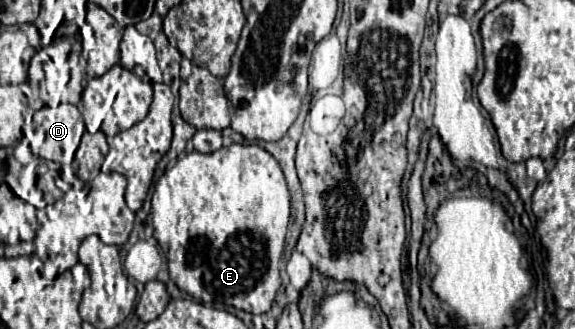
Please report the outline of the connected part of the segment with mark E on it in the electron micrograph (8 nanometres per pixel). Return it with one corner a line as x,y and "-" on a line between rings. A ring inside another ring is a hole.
231,143
227,147
221,147
213,153
199,153
199,151
191,151
189,155
185,153
183,157
177,159
177,163
173,167
169,167
155,183
155,191
153,191
153,207
151,207
151,215
153,215
153,237
157,239
157,243
161,245
161,249
167,255
169,261
169,275
175,281
175,285
181,291
187,291
191,297
203,301
205,305
213,305
213,303
223,303
223,305
231,305
235,309
243,309
249,313
267,313
273,305
275,293
281,287
281,277
279,277
279,261
281,261
281,253
283,253
283,245
285,245
285,235
287,235
287,225
289,225
289,191
287,191
287,183
283,177
283,171
279,167
279,163
275,161
275,157
265,151
263,147
259,147
257,143
253,145
241,145
241,143

